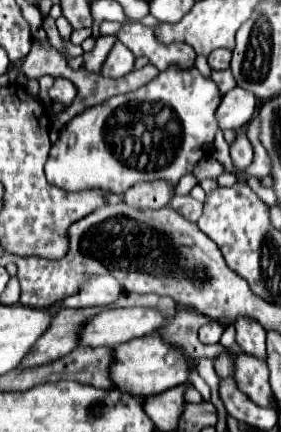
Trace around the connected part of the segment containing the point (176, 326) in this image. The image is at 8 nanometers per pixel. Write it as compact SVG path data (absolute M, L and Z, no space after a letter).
M177 313L167 327L159 331L161 337L167 337L169 341L175 341L175 345L183 345L185 353L195 353L195 357L207 357L215 359L225 351L223 345L203 345L197 337L197 329L201 323L207 323L211 319L199 315L199 313Z

